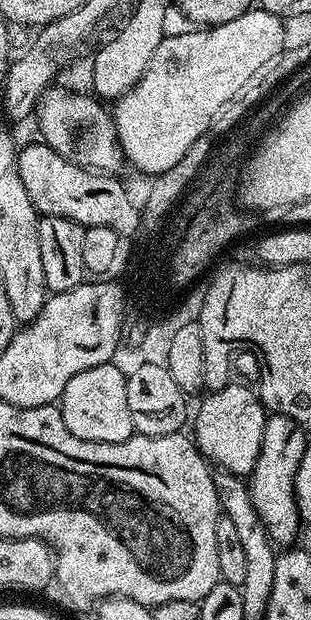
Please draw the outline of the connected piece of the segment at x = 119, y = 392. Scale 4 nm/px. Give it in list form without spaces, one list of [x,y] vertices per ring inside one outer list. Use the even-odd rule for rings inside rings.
[[[118,363],[93,366],[93,370],[81,370],[77,378],[69,378],[61,397],[61,415],[65,426],[77,438],[89,442],[125,442],[136,435],[133,418],[129,414],[129,394],[127,393],[127,376],[118,368]]]

